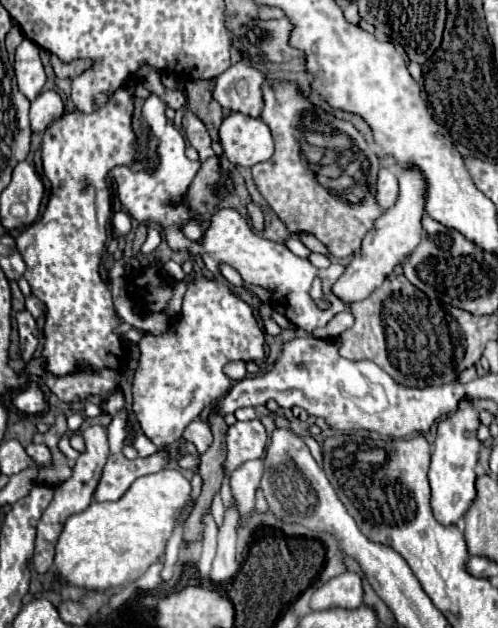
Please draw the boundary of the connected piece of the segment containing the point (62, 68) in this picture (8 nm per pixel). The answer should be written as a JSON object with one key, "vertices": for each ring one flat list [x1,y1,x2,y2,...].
{"vertices":[[54,57,54,59,52,59,52,65,54,65,54,73,56,73,58,79,64,79,64,77,72,79,72,77,80,75,82,71,86,71,86,67,90,67,90,61,82,61,82,59,80,59,80,61,64,63,64,61,60,61,58,57]]}

